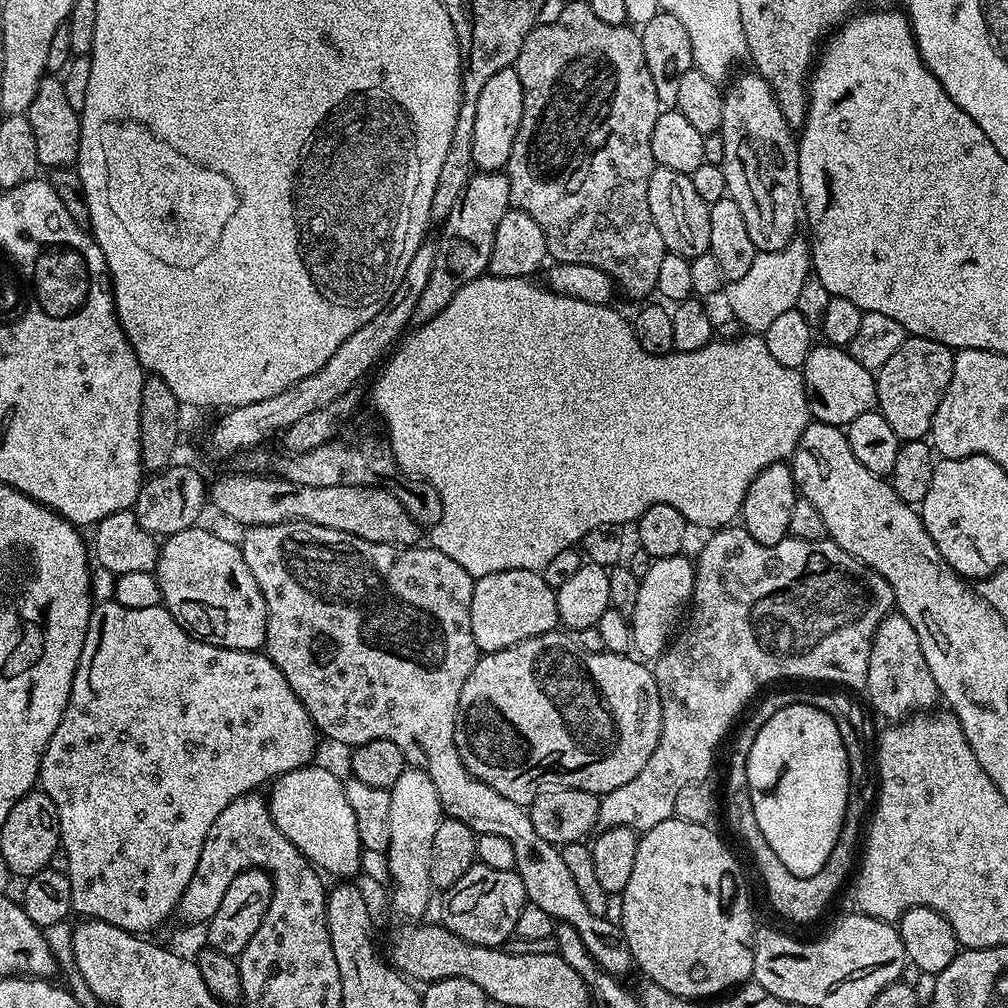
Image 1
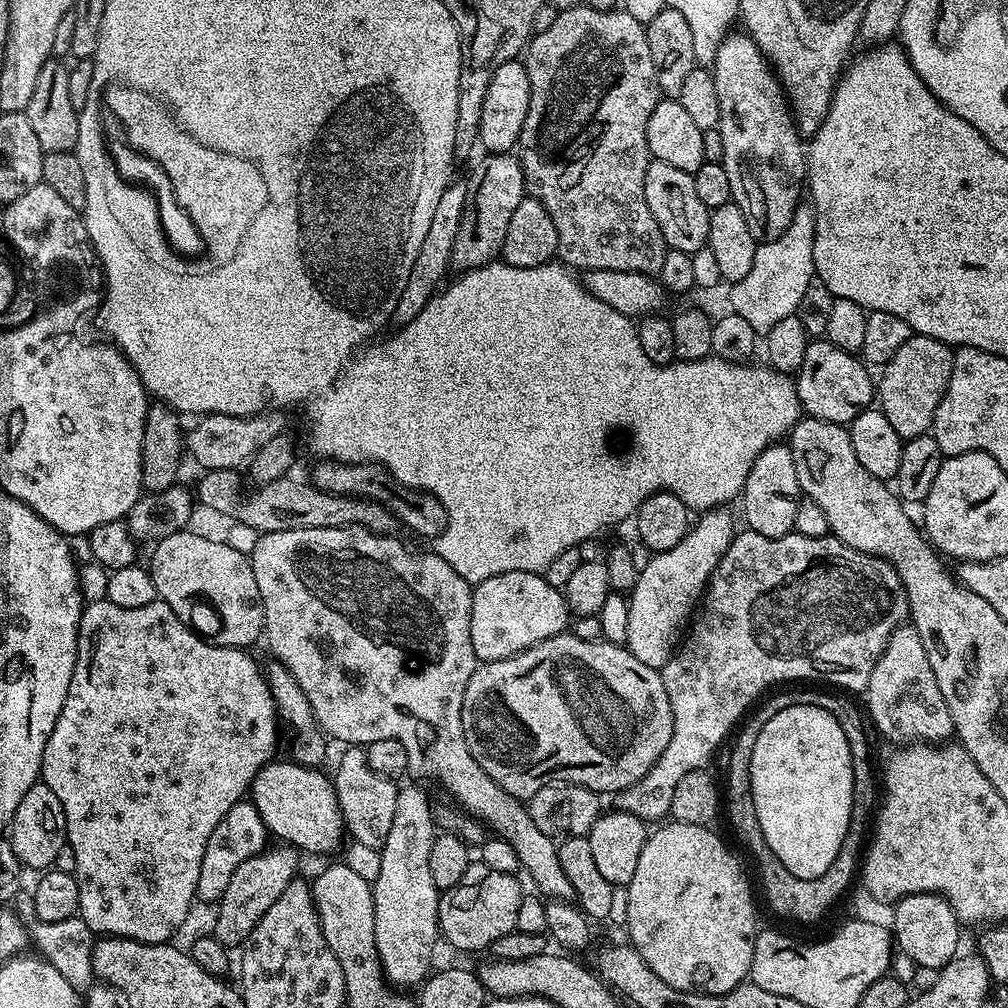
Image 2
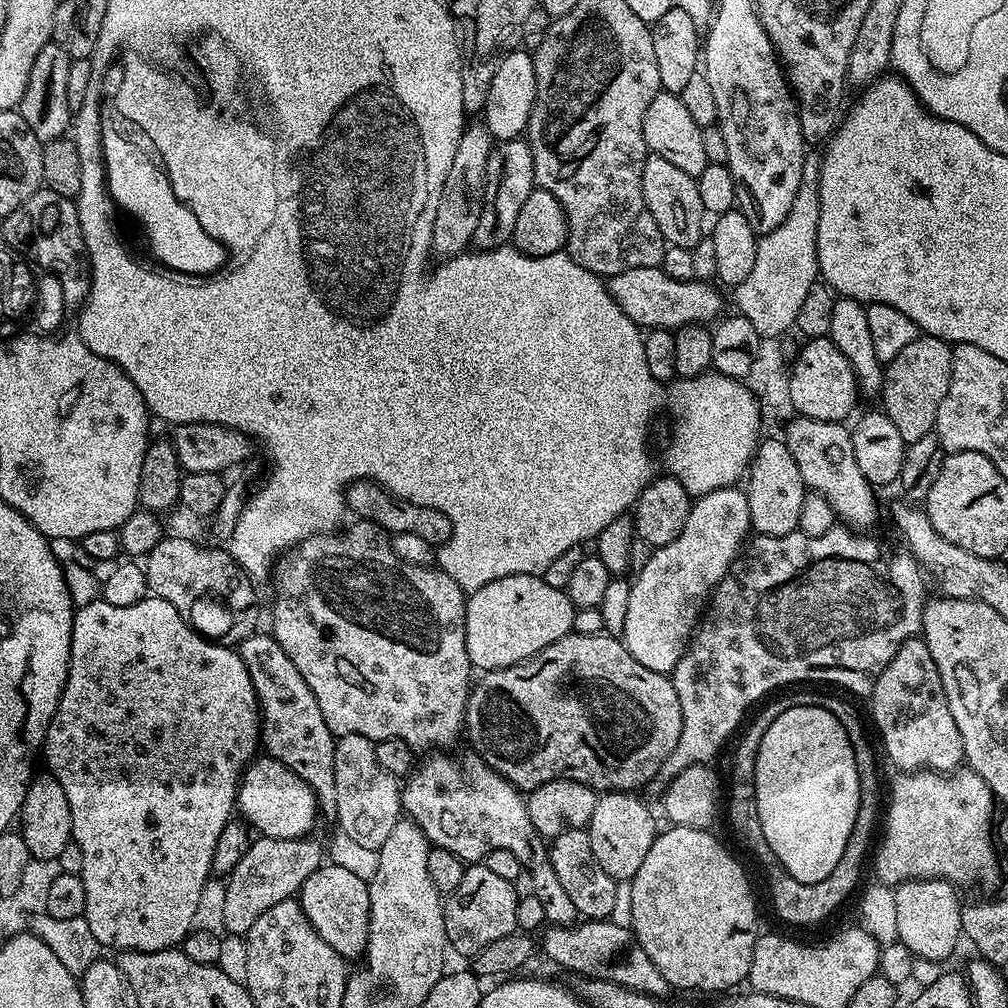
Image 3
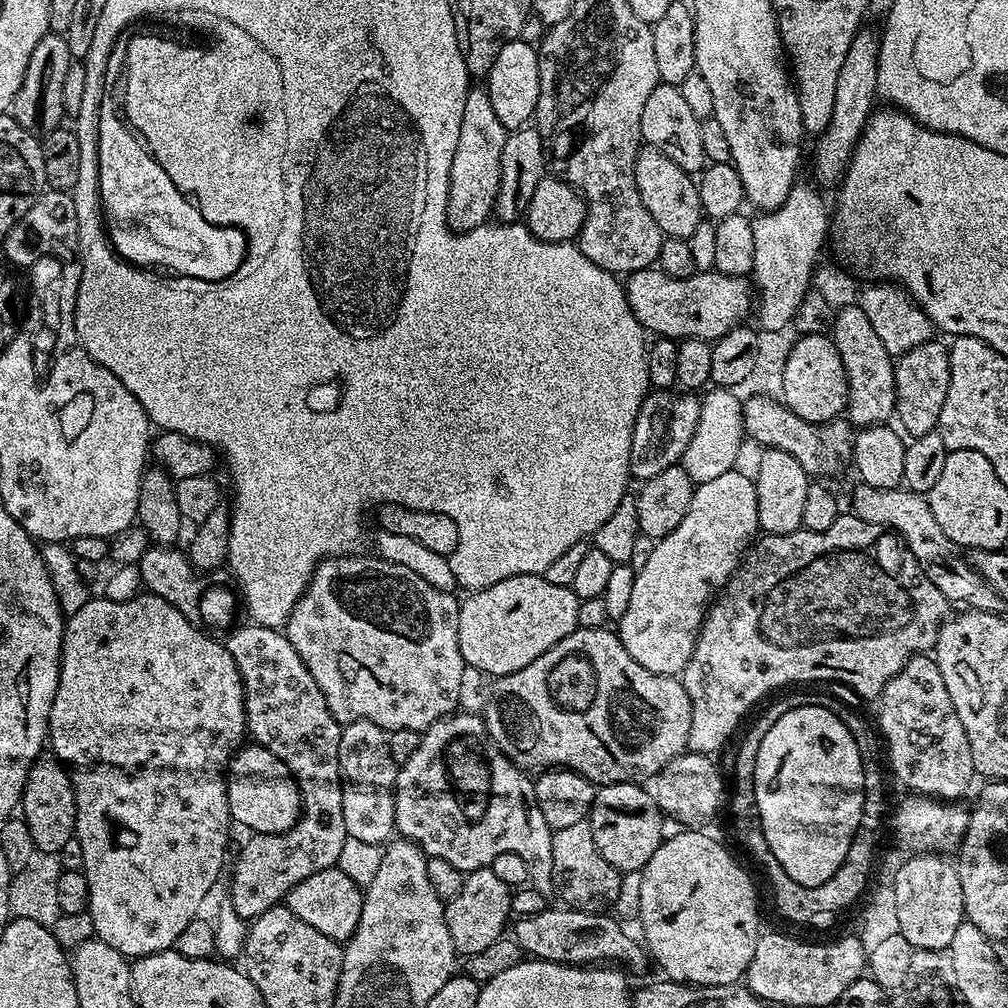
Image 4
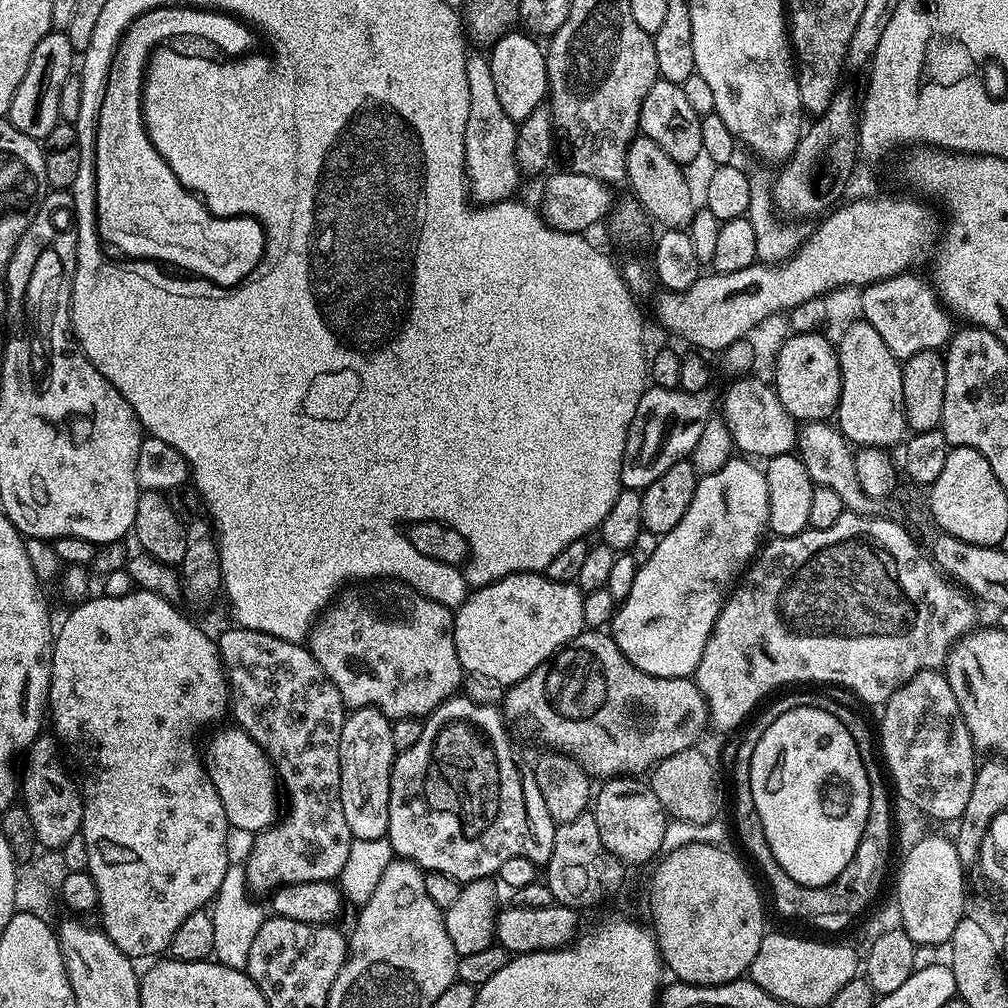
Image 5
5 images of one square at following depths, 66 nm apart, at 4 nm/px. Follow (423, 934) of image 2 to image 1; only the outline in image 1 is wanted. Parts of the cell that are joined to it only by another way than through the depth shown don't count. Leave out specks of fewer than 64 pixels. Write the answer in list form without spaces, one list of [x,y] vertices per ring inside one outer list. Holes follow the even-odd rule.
[[[405,767],[390,794],[390,846],[388,865],[390,866],[390,889],[392,888],[392,908],[404,918],[420,918],[432,900],[434,889],[430,878],[430,846],[434,846],[434,833],[442,819],[442,809],[438,790],[430,782],[430,774],[421,768]]]

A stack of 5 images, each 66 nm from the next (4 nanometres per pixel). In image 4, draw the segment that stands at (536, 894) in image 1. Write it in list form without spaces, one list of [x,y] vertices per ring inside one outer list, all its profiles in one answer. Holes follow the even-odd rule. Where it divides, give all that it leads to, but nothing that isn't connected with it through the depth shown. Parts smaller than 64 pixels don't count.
[[[345,554],[330,556],[320,561],[308,588],[300,596],[300,601],[294,606],[286,625],[286,635],[290,646],[298,650],[298,658],[306,662],[310,674],[314,674],[314,682],[318,682],[318,690],[326,698],[326,706],[330,706],[330,714],[340,725],[353,724],[356,720],[369,720],[374,726],[383,728],[385,733],[394,730],[414,730],[423,733],[432,723],[438,722],[444,716],[450,716],[457,711],[456,703],[460,700],[460,691],[464,688],[464,672],[466,665],[462,658],[462,650],[458,646],[458,614],[460,600],[452,597],[444,588],[431,584],[424,576],[419,576],[412,568],[404,564],[395,564],[392,560],[383,560],[380,556],[360,556],[361,554]]]

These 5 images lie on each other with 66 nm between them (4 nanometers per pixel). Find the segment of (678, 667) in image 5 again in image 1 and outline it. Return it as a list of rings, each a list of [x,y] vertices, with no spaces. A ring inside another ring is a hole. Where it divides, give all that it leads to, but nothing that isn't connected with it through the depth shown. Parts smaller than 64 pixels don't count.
[[[682,554],[653,561],[647,573],[641,577],[638,599],[630,617],[633,649],[637,653],[640,652],[641,654],[638,654],[641,657],[655,659],[667,648],[679,620],[691,601],[694,580],[695,565],[689,557],[686,559]]]

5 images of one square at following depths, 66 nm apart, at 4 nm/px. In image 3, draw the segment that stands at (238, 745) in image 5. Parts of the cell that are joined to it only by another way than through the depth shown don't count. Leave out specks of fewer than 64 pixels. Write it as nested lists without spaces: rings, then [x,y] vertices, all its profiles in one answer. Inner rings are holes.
[[[267,754],[257,755],[244,769],[240,786],[236,789],[236,808],[253,829],[257,828],[260,836],[270,838],[299,840],[307,837],[311,833],[308,831],[316,824],[316,816],[318,817],[318,805],[312,787],[298,778],[294,770]]]

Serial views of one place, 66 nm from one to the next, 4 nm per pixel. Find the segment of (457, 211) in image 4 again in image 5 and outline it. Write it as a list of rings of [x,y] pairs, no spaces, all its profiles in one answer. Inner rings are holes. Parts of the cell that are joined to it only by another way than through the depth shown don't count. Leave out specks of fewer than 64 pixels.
[[[482,55],[468,56],[466,82],[470,86],[470,114],[464,118],[464,171],[466,188],[477,205],[498,204],[509,199],[521,178],[515,158],[515,136],[517,121],[502,110],[498,94],[494,90],[494,78],[490,66]]]

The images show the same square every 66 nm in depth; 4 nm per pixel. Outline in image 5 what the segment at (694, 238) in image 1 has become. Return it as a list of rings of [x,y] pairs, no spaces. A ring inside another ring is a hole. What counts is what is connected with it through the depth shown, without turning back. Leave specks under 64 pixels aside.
[[[640,134],[633,140],[626,154],[626,170],[628,175],[626,183],[632,187],[631,195],[637,204],[644,209],[649,221],[656,220],[661,229],[678,228],[687,229],[688,223],[694,218],[698,207],[698,200],[692,197],[692,188],[684,177],[685,169],[658,142],[649,136]]]

